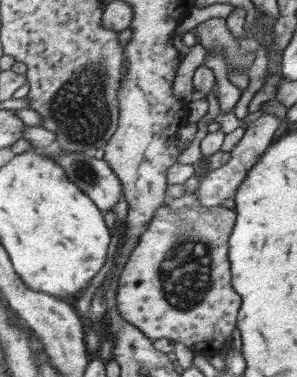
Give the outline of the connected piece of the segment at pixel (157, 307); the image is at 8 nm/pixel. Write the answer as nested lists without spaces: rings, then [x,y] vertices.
[[[169,200],[156,210],[122,269],[116,291],[116,310],[152,341],[167,338],[174,343],[182,342],[194,353],[221,352],[231,342],[241,306],[241,298],[233,289],[228,258],[229,236],[233,232],[236,211],[221,206],[196,205],[170,209]]]

